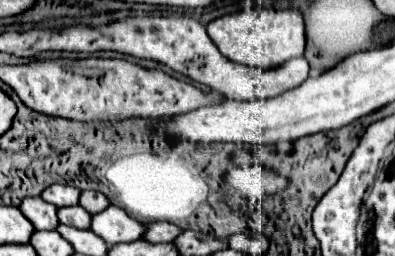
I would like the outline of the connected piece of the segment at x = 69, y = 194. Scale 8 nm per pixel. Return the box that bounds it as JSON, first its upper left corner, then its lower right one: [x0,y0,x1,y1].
[42,186,80,208]

